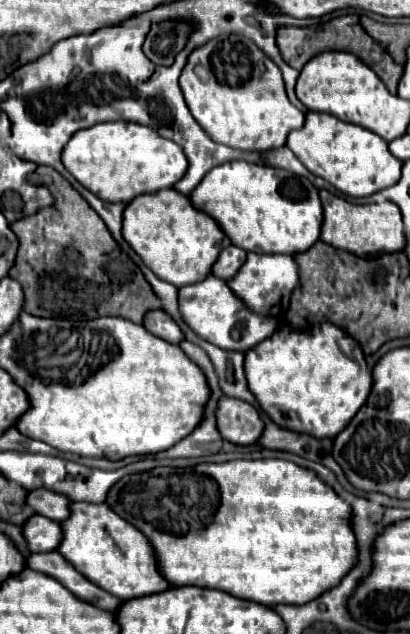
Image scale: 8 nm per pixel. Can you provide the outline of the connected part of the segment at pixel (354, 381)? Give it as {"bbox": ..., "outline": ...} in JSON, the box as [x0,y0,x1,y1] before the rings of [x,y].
{"bbox":[243,324,371,440],"outline":[[[317,324],[303,332],[279,328],[273,336],[245,352],[243,368],[249,390],[255,394],[259,406],[271,418],[271,422],[275,422],[279,428],[291,430],[295,434],[307,434],[319,440],[335,438],[365,404],[371,392],[371,370],[365,364],[359,344],[345,336],[345,332],[341,332],[335,324]]]}

